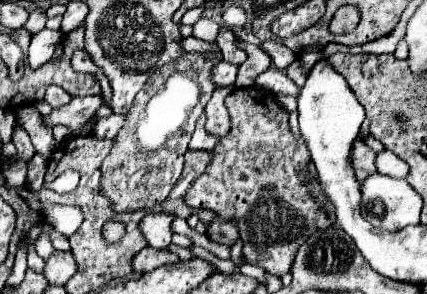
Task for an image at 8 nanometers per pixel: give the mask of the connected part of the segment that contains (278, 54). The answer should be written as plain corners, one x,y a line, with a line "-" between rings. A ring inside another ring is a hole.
275,40
262,42
260,48
262,48
270,58
272,58
274,66
280,68
280,70
284,70
288,64
292,64
292,62
296,60
296,54
290,52
290,48
286,48
286,46
276,42

